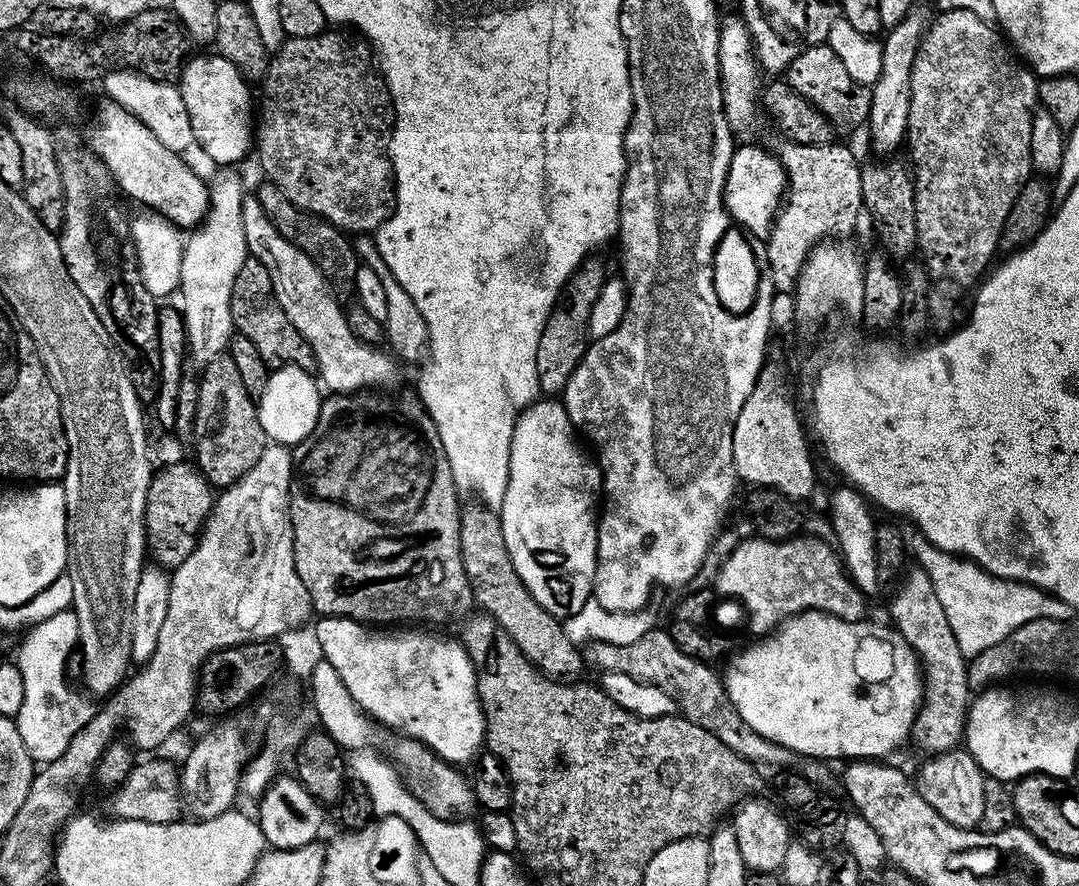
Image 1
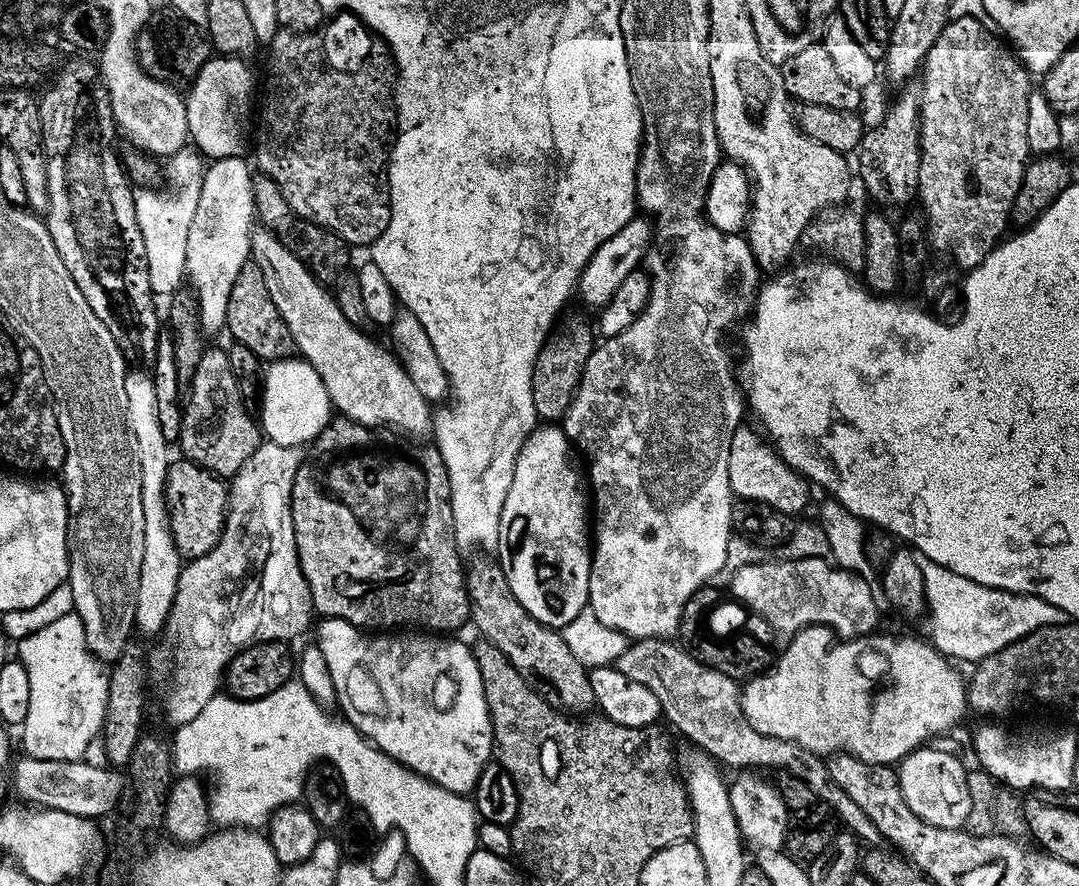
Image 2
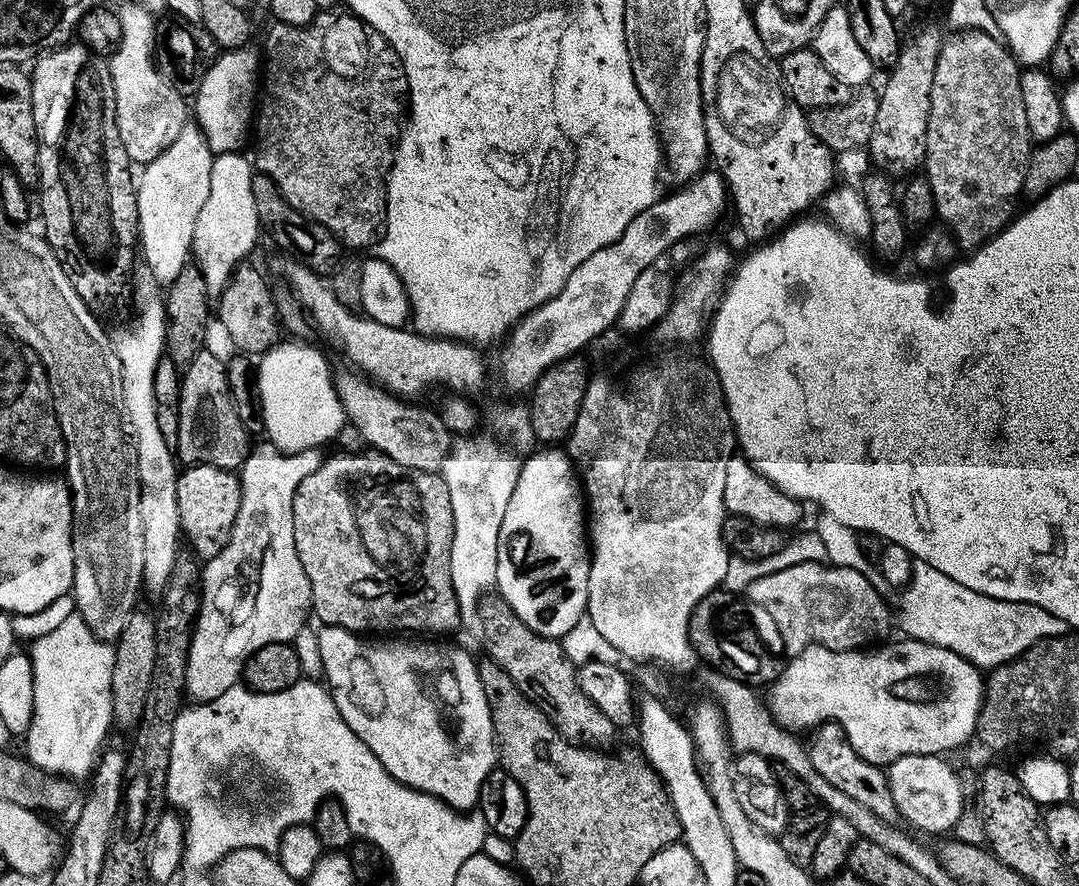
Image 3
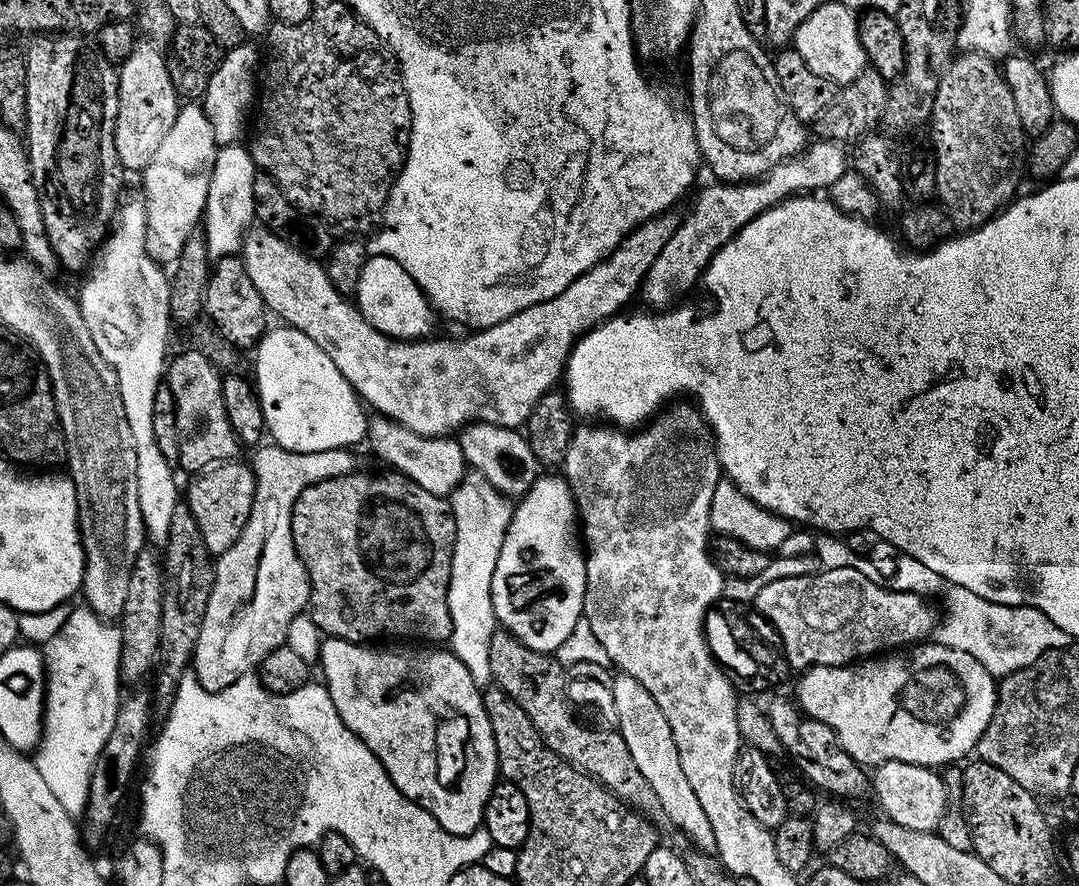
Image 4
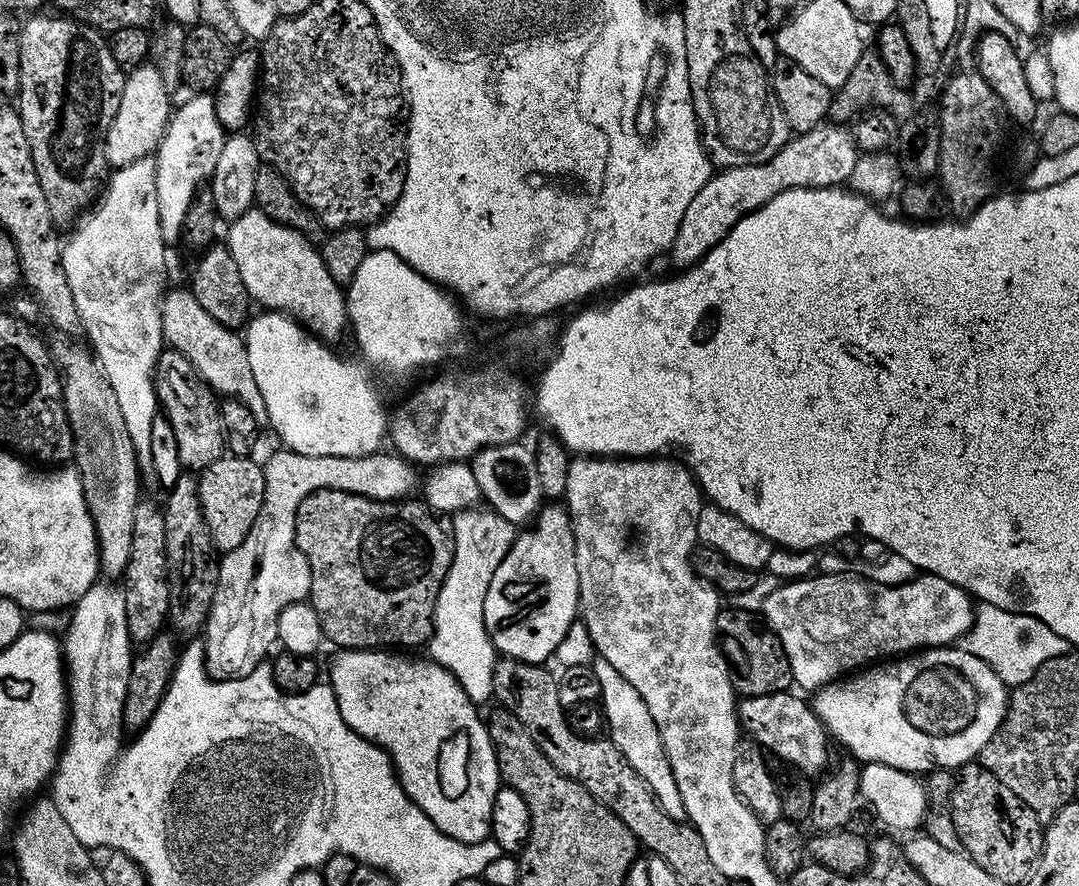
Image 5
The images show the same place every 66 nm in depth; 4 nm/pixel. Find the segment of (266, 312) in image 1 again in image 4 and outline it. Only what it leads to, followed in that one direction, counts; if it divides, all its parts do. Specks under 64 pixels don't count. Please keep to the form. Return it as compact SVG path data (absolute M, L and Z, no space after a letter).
M239 255L219 257L211 265L208 285L204 291L204 312L212 319L213 326L234 347L251 349L260 343L260 338L266 331L264 299L262 294L258 294L254 282L250 282L250 274L246 274L246 266Z

